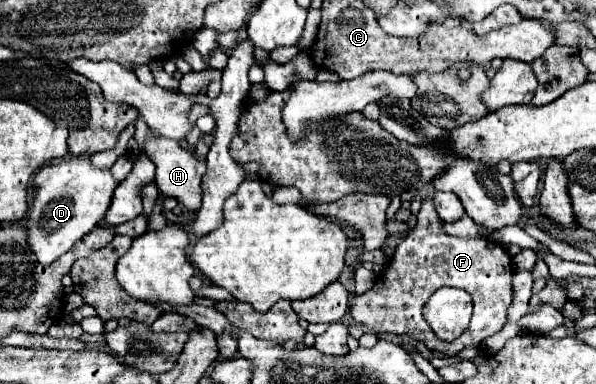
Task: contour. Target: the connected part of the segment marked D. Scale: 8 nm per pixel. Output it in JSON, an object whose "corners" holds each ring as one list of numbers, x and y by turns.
{"corners":[[61,157,57,163,45,165,35,177,35,197,29,213,29,245,35,251,41,265,53,263,67,253,75,241,87,235,103,217,111,205,113,191,119,185,111,169,99,169,91,163,91,157]]}

